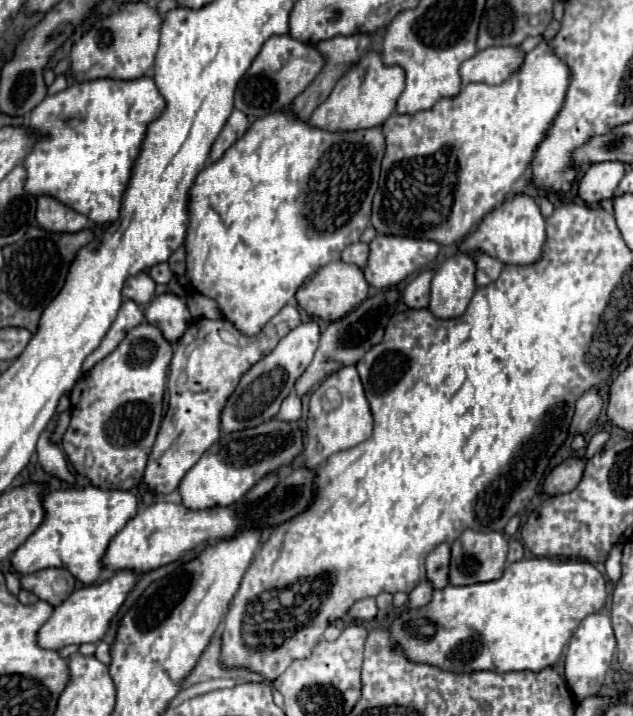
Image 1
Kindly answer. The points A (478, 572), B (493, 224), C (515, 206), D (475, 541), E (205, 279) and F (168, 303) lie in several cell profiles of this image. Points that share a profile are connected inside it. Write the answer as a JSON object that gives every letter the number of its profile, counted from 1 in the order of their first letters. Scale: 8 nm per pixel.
{"A":1,"B":2,"C":2,"D":1,"E":3,"F":4}

